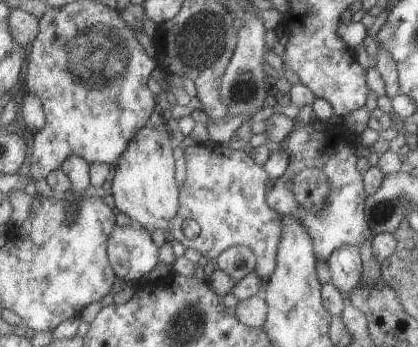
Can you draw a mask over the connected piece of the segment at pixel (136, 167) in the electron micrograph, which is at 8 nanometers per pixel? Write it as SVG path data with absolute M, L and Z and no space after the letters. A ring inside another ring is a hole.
M148 123L136 131L128 141L126 150L114 163L111 193L116 208L128 215L134 223L142 225L150 232L164 230L165 238L173 242L169 229L172 218L179 209L179 185L174 177L174 141L167 130Z

